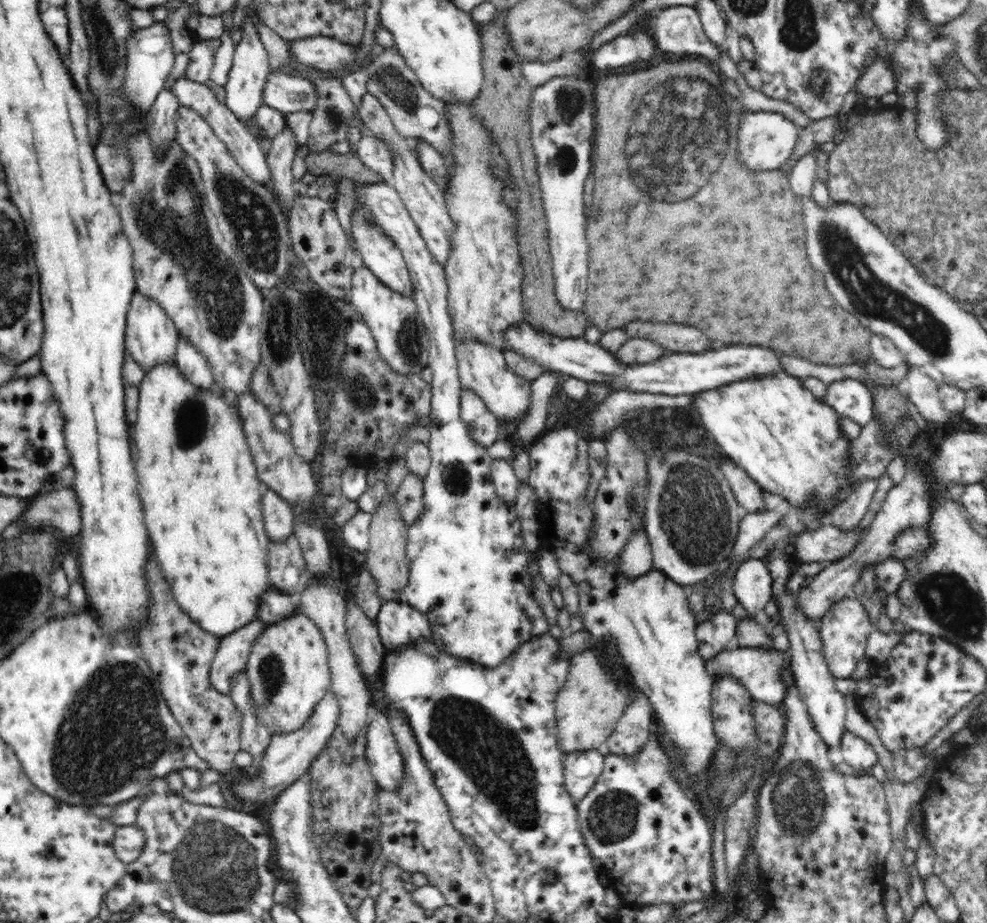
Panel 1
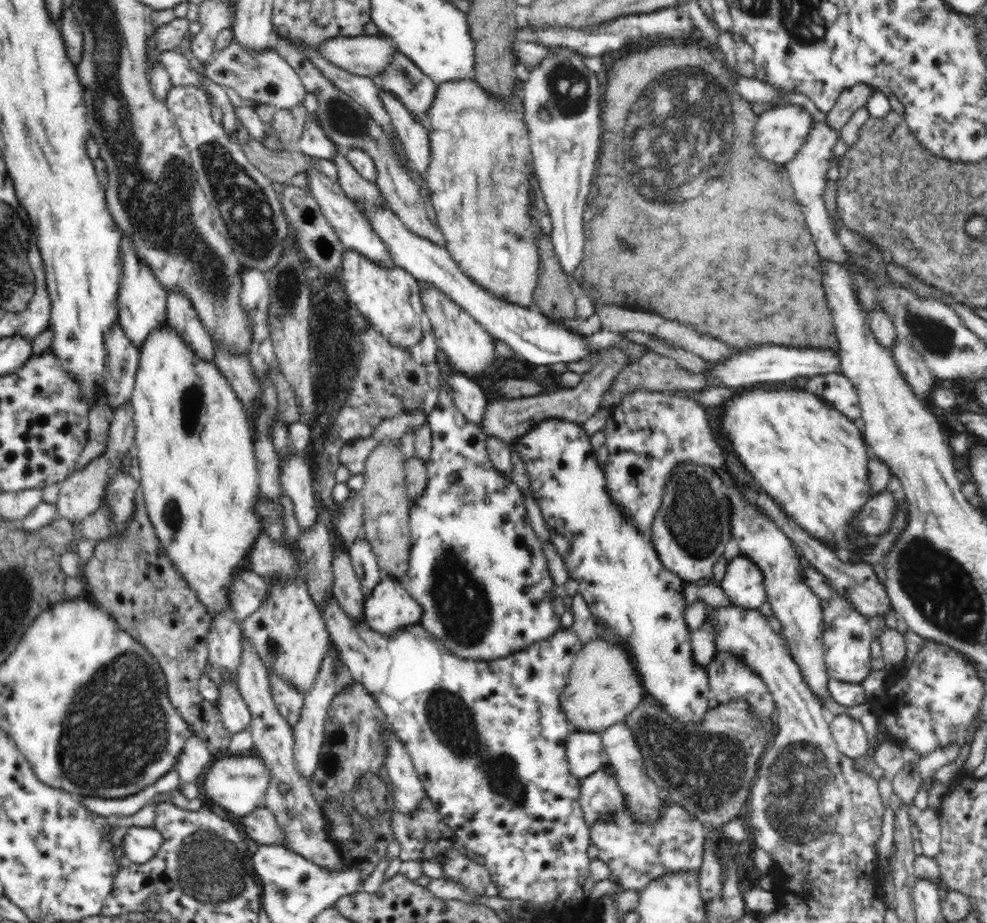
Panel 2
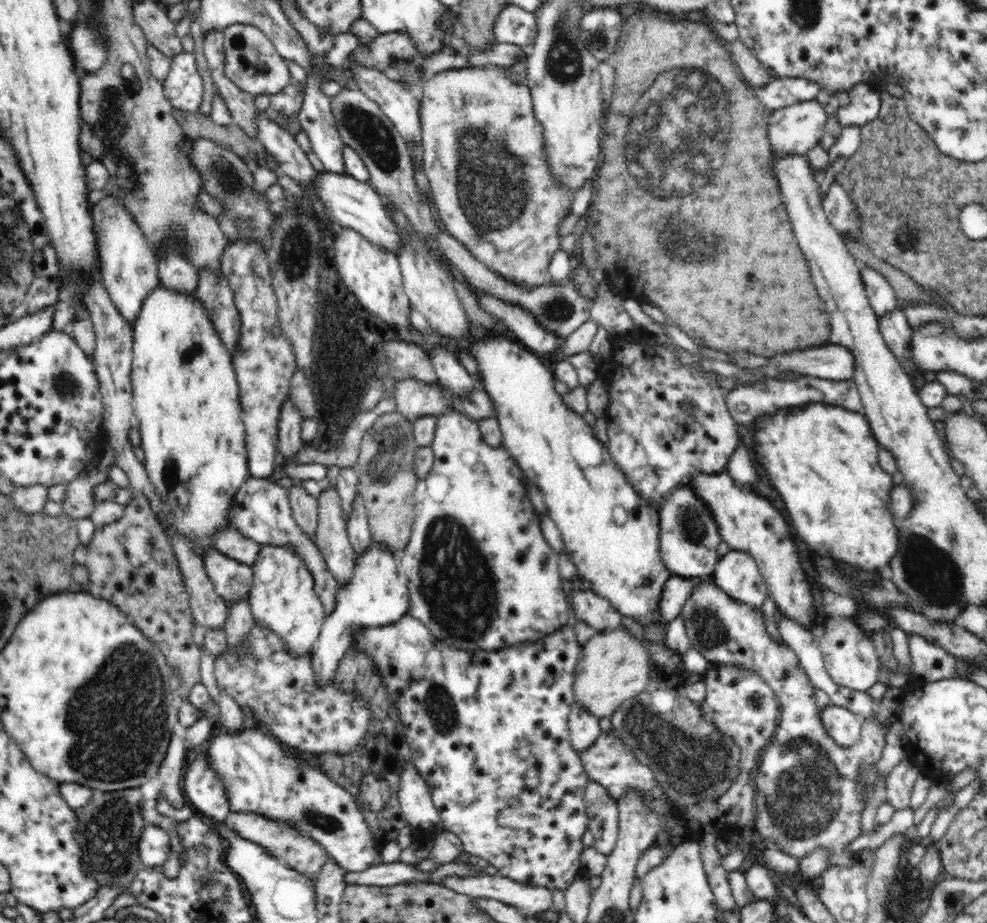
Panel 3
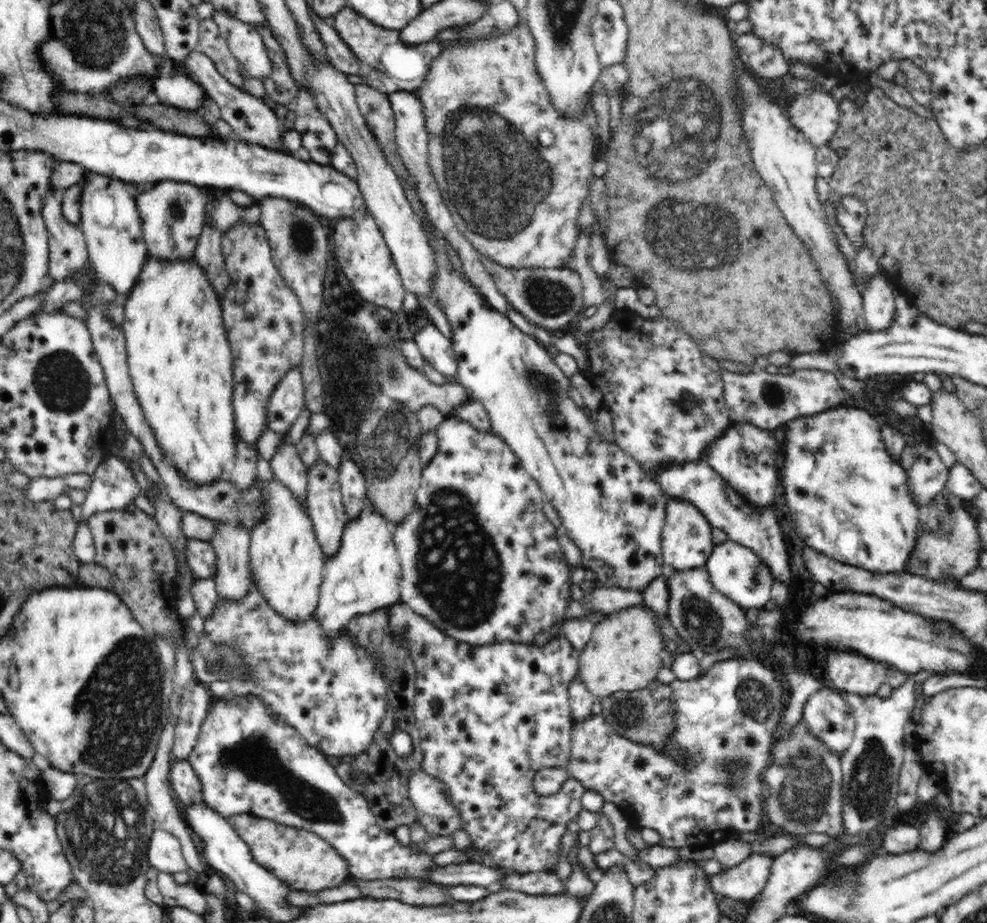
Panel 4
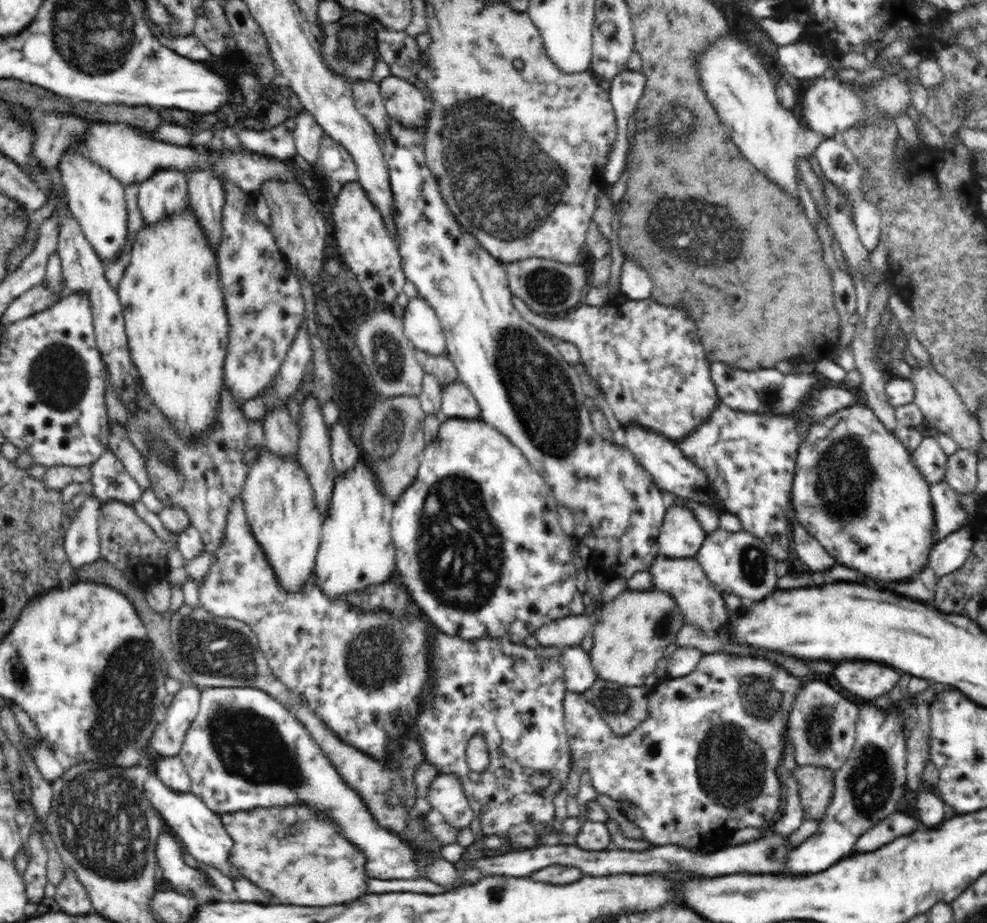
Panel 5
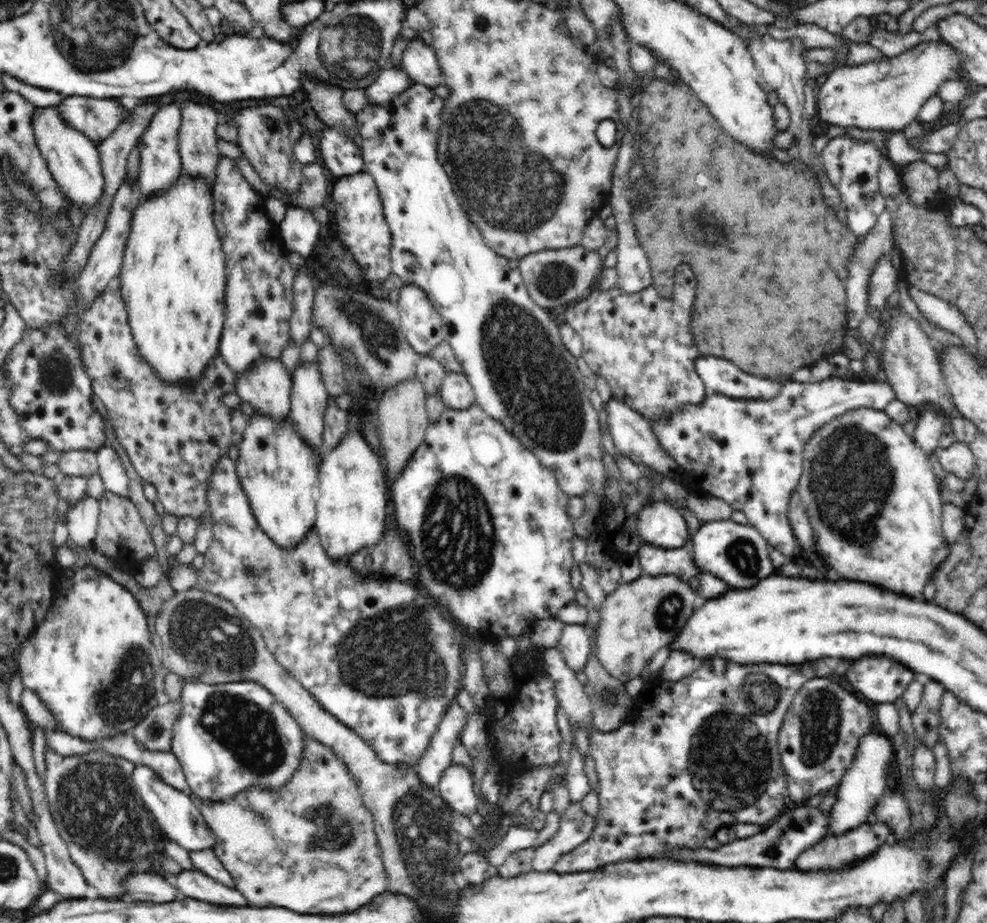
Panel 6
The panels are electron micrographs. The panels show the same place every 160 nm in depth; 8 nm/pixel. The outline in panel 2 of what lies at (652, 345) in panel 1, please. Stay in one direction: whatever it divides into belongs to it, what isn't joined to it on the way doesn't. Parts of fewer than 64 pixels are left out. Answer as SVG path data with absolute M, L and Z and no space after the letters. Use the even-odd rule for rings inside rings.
M611 346L605 349L595 366L581 375L581 381L574 388L564 387L552 393L543 392L541 395L514 399L490 396L482 416L482 429L489 437L495 436L501 438L506 444L514 445L518 438L522 438L522 434L526 434L532 426L546 418L560 418L582 425L599 409L602 394L606 394L606 390L616 379L615 375L618 375L628 364L630 364L629 358L626 357L624 349Z

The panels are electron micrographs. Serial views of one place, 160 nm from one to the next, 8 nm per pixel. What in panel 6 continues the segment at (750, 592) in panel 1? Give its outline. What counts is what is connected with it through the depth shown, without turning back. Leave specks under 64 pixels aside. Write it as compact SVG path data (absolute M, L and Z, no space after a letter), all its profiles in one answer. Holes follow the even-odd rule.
M728 520L702 522L697 532L692 535L692 553L695 563L701 570L710 572L726 582L732 588L750 588L756 586L762 578L778 572L770 559L770 546L760 532L750 525L742 525Z

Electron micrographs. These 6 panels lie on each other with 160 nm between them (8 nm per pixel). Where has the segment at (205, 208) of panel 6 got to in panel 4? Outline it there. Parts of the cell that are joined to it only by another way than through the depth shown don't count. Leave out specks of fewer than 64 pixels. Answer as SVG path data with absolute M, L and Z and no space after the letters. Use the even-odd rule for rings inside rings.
M149 256L124 306L122 329L129 374L158 446L191 484L202 486L225 478L235 454L233 356L224 326L222 302L204 269L196 263L195 258L162 261Z

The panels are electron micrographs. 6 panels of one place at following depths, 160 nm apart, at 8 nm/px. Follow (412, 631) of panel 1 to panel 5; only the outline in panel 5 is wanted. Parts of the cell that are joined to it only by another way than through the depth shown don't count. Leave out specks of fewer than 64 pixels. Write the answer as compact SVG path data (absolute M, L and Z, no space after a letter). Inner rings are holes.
M359 457L354 468L346 472L337 473L334 478L334 490L330 494L330 509L326 518L323 518L322 534L315 560L315 576L317 585L321 591L330 599L346 597L350 592L364 590L368 586L382 584L390 580L396 572L395 546L391 533L391 520L393 516L393 505L381 492L376 474L367 465L364 457Z

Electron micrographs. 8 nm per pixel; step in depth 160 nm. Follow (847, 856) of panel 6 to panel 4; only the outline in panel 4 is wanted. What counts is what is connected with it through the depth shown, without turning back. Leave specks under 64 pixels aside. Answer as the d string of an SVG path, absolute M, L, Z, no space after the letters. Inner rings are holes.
M899 821L898 825L885 832L881 842L883 854L903 854L916 851L921 847L919 829L908 822Z

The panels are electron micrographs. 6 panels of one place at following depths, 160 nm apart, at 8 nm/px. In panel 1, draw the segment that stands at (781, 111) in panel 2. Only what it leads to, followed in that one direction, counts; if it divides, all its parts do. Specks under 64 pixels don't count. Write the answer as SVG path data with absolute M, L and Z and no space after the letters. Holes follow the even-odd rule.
M747 111L742 113L742 122L736 130L737 159L747 170L780 170L789 160L798 142L800 127L779 112Z

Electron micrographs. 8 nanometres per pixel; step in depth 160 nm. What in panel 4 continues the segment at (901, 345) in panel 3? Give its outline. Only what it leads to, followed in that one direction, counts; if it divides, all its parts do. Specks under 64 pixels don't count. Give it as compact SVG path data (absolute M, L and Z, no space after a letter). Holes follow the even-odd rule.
M883 271L872 276L863 286L861 294L864 318L869 330L878 331L890 328L894 312L897 312L894 299L896 290L897 287L890 284Z

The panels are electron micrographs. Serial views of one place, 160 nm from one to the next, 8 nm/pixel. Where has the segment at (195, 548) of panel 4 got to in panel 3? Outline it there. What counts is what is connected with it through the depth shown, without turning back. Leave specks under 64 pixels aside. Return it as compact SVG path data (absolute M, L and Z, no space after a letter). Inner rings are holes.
M216 548L206 551L202 560L214 590L227 604L238 598L249 598L252 586L251 566L227 557Z

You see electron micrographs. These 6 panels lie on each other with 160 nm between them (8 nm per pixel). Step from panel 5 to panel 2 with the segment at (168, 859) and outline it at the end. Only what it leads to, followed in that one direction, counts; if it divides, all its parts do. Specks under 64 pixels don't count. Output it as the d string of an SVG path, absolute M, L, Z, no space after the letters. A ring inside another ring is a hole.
M131 826L127 828L124 836L122 851L124 851L124 857L131 863L142 864L157 854L162 842L164 842L162 835L154 826L150 828Z

